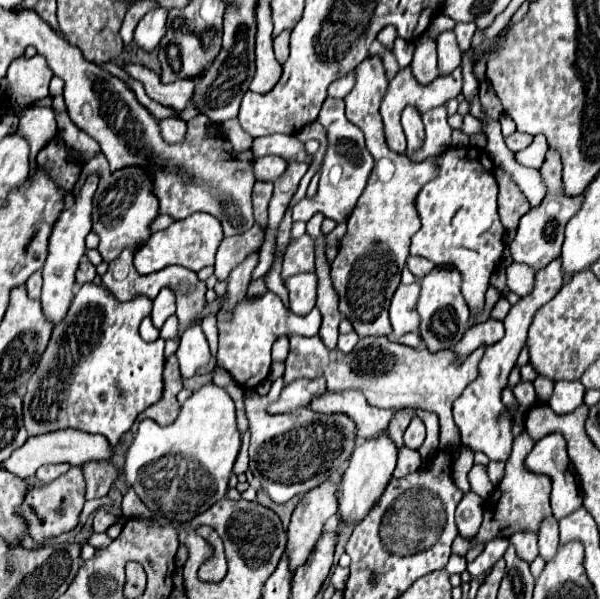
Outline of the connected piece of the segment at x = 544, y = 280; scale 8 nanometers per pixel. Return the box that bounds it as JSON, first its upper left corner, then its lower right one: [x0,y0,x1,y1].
[453,260,565,460]

